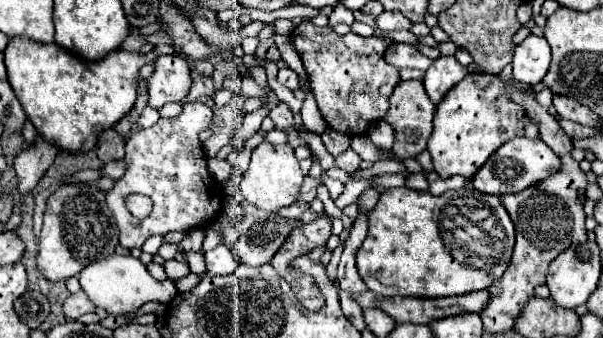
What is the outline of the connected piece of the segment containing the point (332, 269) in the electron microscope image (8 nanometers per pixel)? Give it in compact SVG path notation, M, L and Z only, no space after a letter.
M345 242L340 243L339 246L333 251L333 257L331 257L329 265L327 265L327 275L329 275L329 279L335 283L335 287L339 287L339 285L337 285L337 267L344 245Z

